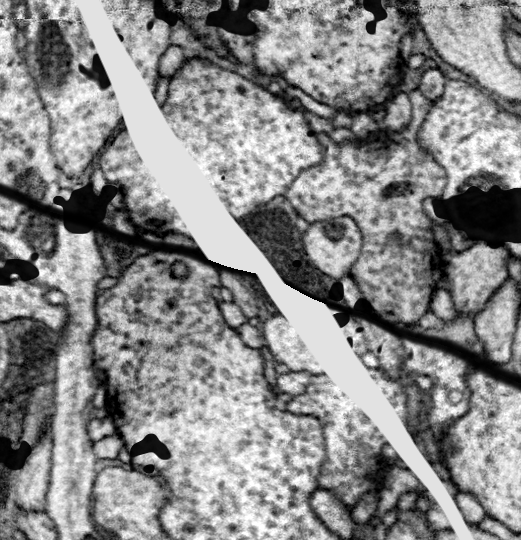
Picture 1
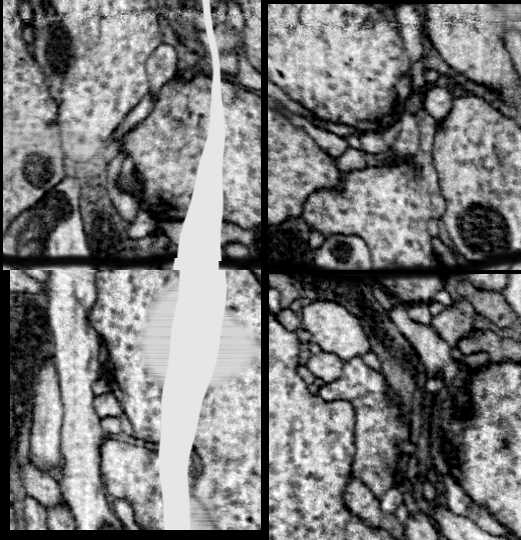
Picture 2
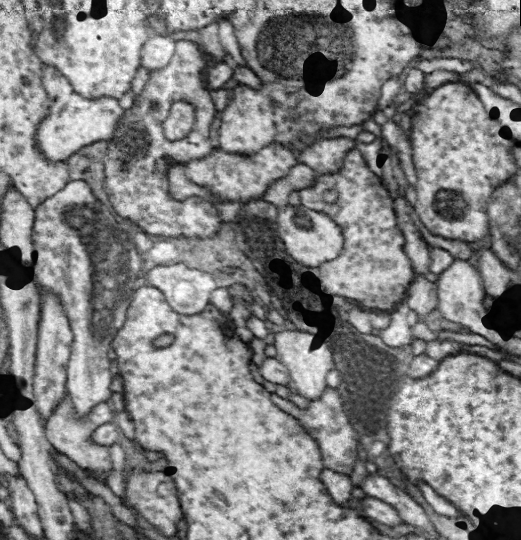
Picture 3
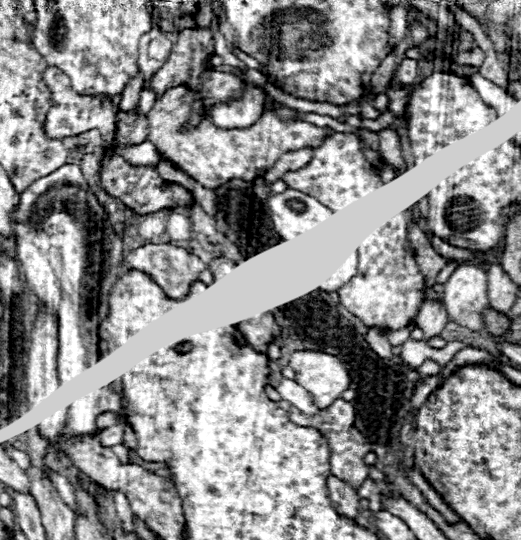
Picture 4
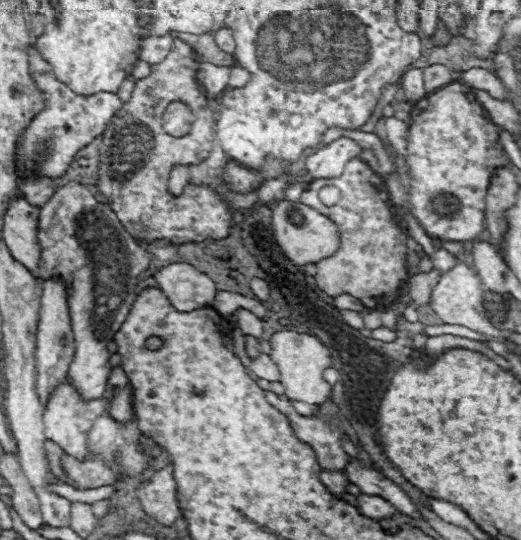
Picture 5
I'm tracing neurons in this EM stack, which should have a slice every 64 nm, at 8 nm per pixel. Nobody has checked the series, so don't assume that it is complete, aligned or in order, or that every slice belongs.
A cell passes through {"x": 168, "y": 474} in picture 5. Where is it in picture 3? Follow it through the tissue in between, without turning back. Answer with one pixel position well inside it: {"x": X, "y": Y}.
{"x": 155, "y": 495}

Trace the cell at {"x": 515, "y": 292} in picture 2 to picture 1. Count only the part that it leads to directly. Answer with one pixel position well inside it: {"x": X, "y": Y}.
{"x": 498, "y": 322}

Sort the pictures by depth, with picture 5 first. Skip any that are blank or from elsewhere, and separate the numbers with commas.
5, 3, 4, 2, 1

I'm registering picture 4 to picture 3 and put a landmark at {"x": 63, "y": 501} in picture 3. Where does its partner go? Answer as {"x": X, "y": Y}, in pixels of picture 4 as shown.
{"x": 65, "y": 503}

